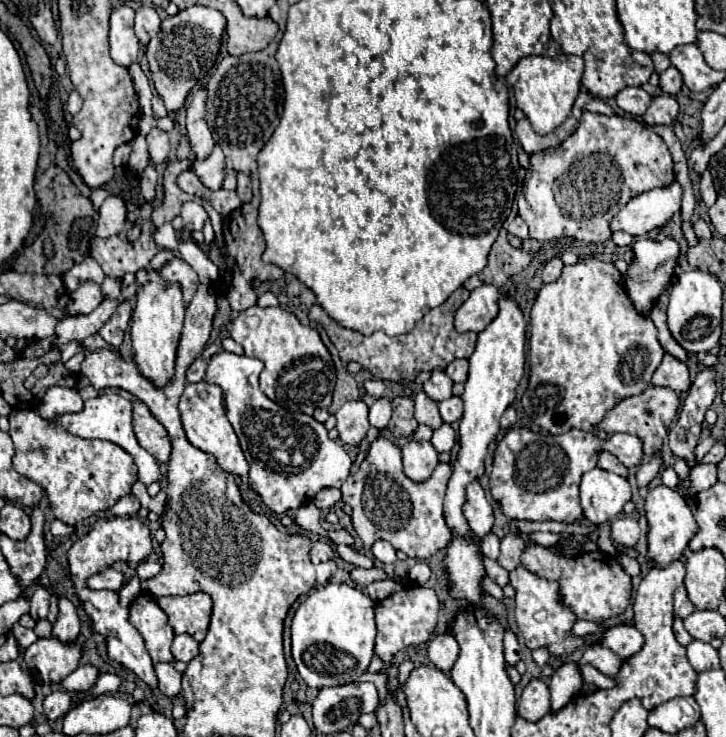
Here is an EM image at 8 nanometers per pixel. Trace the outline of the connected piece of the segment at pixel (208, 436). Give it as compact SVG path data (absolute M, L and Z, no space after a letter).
M207 381L187 383L185 391L181 395L181 401L179 401L179 413L181 413L181 423L183 423L183 429L185 429L191 445L201 449L203 453L211 453L223 471L239 475L239 477L247 475L249 465L247 465L245 455L239 447L237 435L235 435L235 431L233 431L233 427L225 415L221 389L217 385L211 385Z

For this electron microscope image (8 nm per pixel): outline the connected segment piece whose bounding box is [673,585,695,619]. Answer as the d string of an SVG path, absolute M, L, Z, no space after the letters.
M679 585L679 589L675 589L675 595L673 597L675 597L675 613L677 613L677 617L685 619L689 613L695 611L695 605L689 601L687 591L685 591L683 585Z

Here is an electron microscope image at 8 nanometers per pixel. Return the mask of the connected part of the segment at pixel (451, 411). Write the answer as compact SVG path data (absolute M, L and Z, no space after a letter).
M451 397L445 401L439 401L439 411L441 411L441 419L445 423L455 423L463 415L463 403L459 397Z

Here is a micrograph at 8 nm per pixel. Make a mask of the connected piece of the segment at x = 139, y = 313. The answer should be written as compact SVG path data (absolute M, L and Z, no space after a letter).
M137 273L137 281L143 287L137 293L137 305L131 317L131 347L133 347L133 361L137 369L147 377L157 389L163 389L173 381L175 375L175 353L179 347L179 337L183 329L183 297L179 285L165 289L163 281L157 273Z

